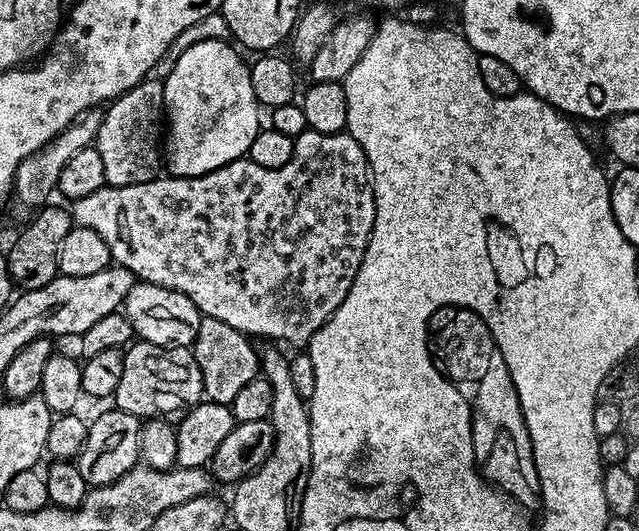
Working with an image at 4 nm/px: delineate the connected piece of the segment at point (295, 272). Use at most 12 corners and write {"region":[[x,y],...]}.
{"region":[[368,161],[290,164],[75,199],[136,280],[306,344],[374,228]]}

